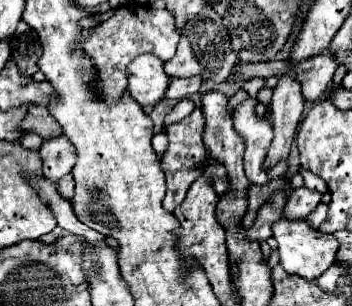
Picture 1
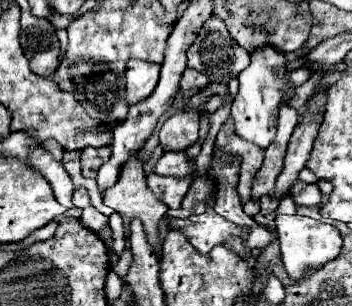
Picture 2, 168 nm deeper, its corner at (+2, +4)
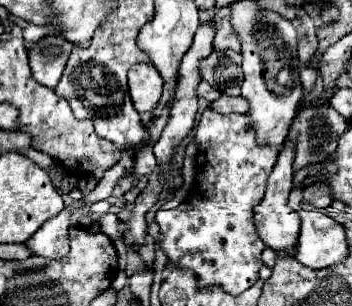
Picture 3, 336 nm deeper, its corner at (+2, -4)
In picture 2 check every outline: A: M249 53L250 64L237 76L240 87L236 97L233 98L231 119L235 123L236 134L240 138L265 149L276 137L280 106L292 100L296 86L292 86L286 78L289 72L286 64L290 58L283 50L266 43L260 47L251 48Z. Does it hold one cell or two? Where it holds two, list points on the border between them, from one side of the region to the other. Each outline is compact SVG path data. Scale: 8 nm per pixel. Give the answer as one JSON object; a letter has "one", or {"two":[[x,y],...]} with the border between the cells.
{"A":"one"}

